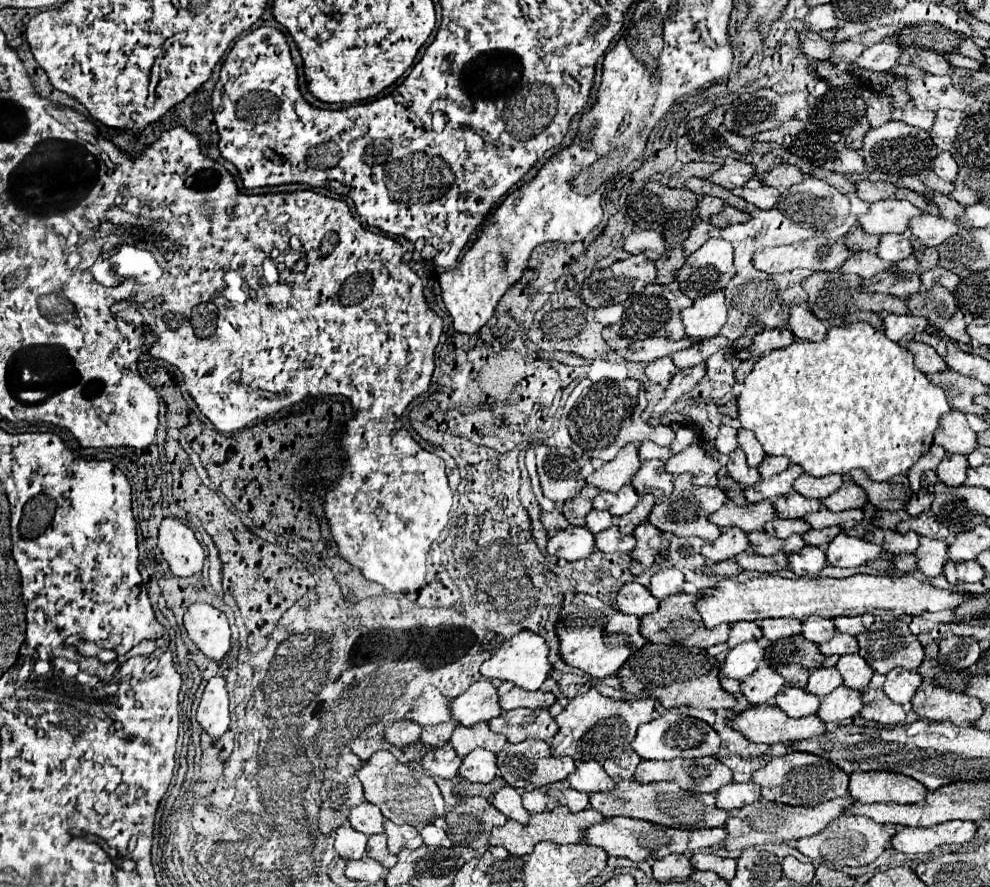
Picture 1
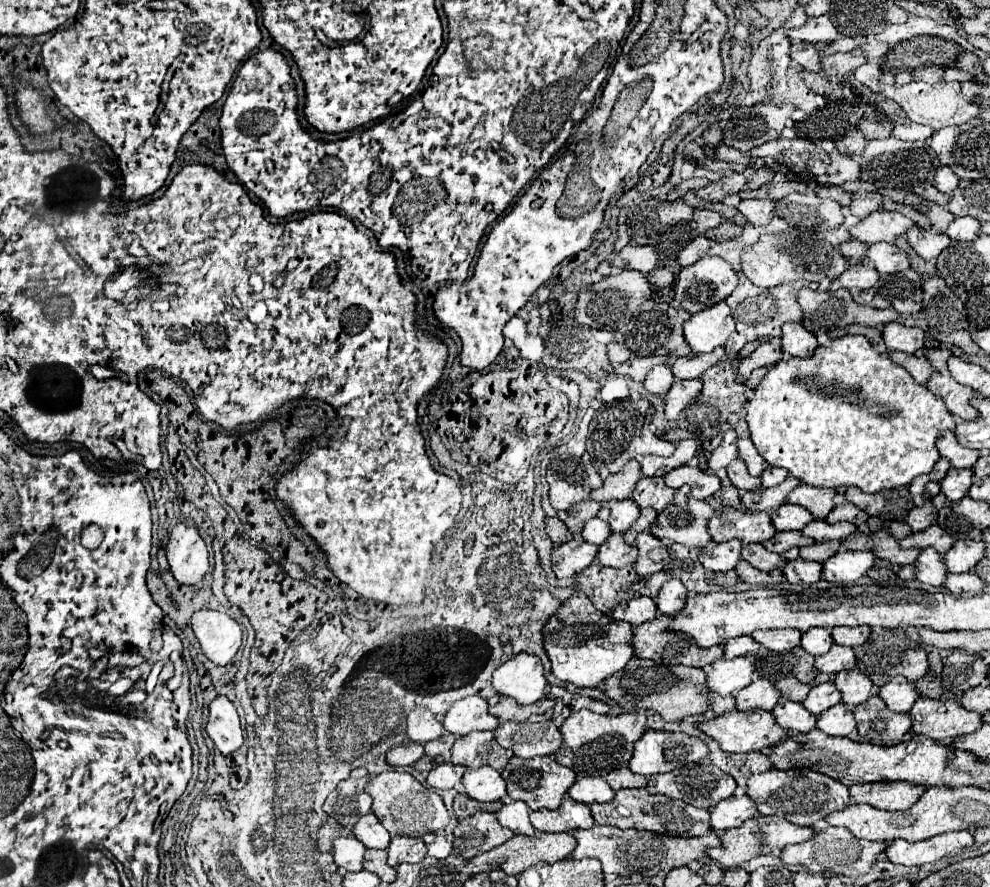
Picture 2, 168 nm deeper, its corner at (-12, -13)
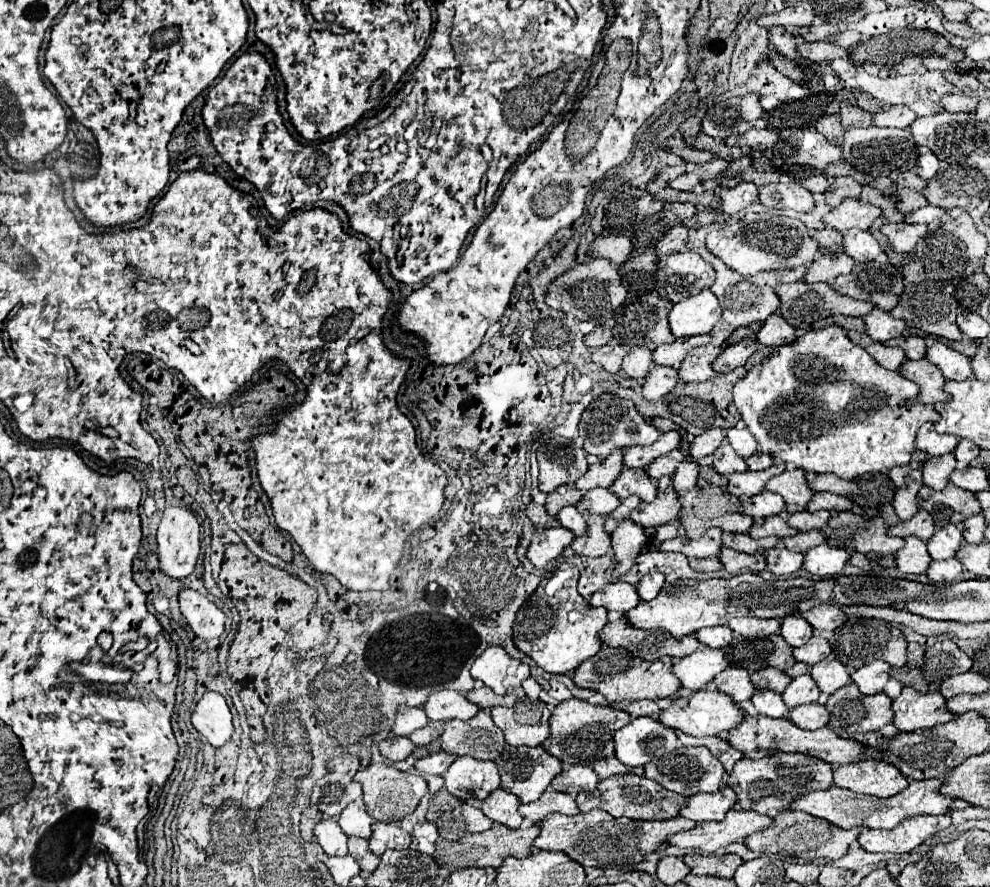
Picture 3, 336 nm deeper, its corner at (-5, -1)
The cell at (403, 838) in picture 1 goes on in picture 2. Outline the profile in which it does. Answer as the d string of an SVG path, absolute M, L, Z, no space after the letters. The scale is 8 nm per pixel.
M394 836L390 846L388 846L388 864L392 868L400 866L402 862L416 864L428 854L426 844L420 838L410 838L410 836Z

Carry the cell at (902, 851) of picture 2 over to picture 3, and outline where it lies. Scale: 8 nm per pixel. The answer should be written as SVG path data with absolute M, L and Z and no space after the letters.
M917 814L913 818L905 818L901 826L895 826L891 830L871 830L861 828L859 832L859 846L867 852L895 852L903 854L909 850L915 850L919 844L923 844L925 838L933 836L935 832L949 828L951 818L949 814Z

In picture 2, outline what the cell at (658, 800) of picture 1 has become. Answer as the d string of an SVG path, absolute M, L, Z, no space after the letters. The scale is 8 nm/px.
M644 788L638 790L618 790L614 800L608 804L594 804L592 806L592 816L596 824L604 826L616 826L616 828L640 828L664 836L684 836L684 838L694 838L694 836L704 836L712 834L712 826L708 826L710 810L690 806L688 802L680 800L670 800L664 796L654 796L648 794Z

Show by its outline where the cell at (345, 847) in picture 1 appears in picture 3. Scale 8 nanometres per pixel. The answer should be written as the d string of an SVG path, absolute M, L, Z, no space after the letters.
M321 820L313 830L317 842L329 856L345 856L347 854L347 836L339 828L335 820Z

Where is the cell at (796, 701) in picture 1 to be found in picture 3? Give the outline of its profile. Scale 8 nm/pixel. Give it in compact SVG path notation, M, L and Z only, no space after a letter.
M757 690L751 698L753 706L757 708L759 714L769 716L769 718L783 718L787 714L787 706L781 700L781 694L769 692L769 690Z

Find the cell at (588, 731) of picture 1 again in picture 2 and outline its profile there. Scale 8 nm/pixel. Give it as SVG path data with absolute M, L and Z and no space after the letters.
M580 710L568 716L568 720L560 726L564 734L564 742L556 752L556 762L574 770L582 776L608 776L612 770L620 766L628 766L632 758L634 744L646 732L646 716L644 714L596 714L590 710Z

